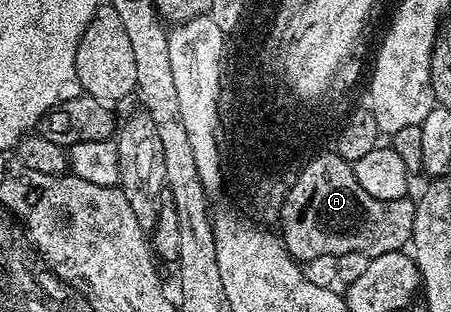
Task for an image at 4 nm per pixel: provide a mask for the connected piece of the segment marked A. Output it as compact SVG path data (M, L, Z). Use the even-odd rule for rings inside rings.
M317 153L312 158L305 163L308 170L301 171L301 182L290 195L289 205L285 208L285 228L279 232L294 259L304 261L343 253L363 253L372 257L410 246L417 208L412 198L383 201L383 205L367 201L367 189L355 181L350 160L336 153ZM357 209L359 221L377 227L353 227L357 225Z

